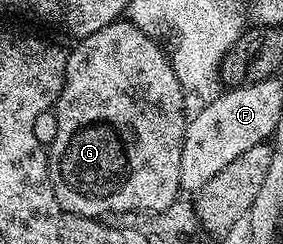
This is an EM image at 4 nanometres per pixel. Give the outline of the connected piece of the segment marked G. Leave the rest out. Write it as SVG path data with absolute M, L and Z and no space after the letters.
M121 17L116 22L106 25L106 29L98 29L98 33L83 36L77 42L80 44L68 51L64 88L54 108L58 131L51 146L47 148L48 176L61 212L69 215L85 215L88 219L100 219L104 214L117 216L120 212L133 207L163 207L175 194L177 158L181 156L186 126L186 114L184 115L186 92L184 84L178 81L178 77L174 73L171 58L166 54L165 48L163 51L152 39L155 38L149 32L143 31L140 27L128 22L127 18Z

